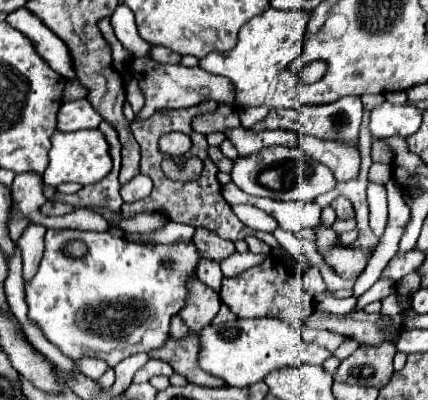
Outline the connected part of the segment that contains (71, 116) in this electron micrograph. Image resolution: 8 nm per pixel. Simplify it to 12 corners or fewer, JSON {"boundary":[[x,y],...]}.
{"boundary":[[88,99],[64,103],[58,131],[96,129],[100,115]]}

